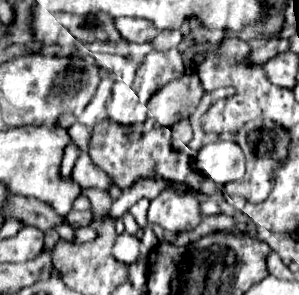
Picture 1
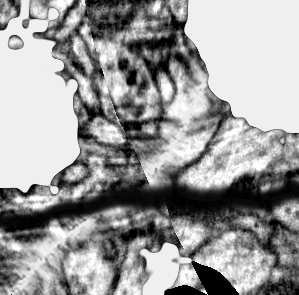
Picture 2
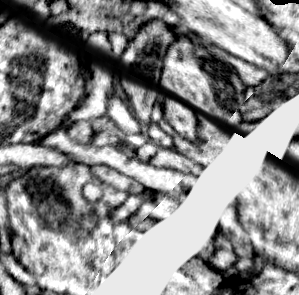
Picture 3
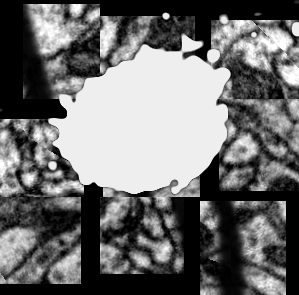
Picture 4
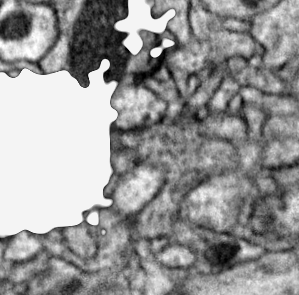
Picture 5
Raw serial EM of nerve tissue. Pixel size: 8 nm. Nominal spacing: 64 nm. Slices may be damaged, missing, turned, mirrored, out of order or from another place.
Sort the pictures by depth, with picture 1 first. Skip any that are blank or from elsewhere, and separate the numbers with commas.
1, 5, 4, 2, 3

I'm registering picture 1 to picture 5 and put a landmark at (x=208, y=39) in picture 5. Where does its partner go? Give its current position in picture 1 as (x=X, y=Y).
(x=96, y=266)

